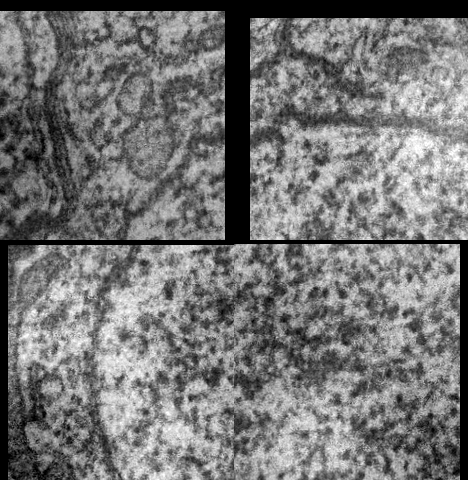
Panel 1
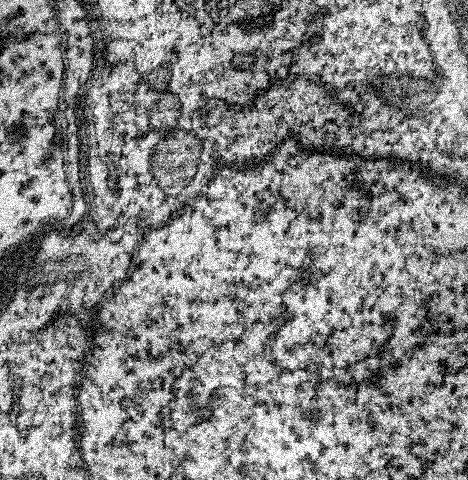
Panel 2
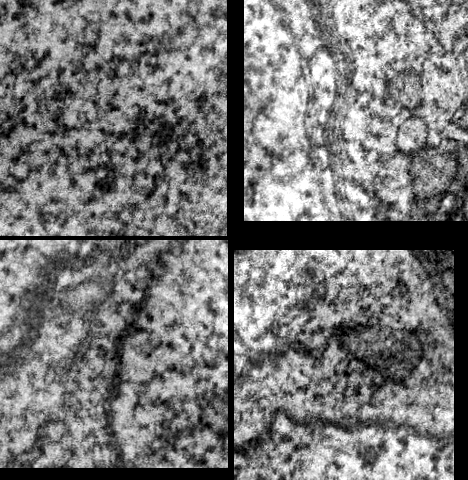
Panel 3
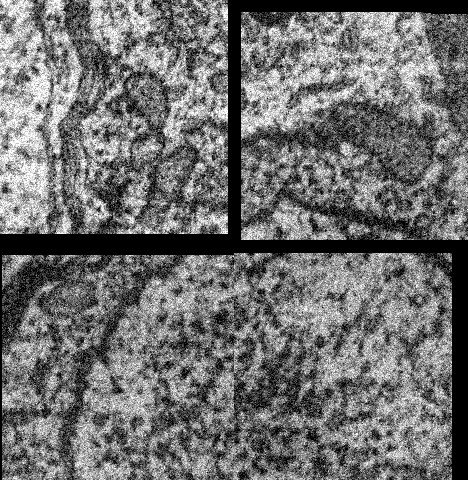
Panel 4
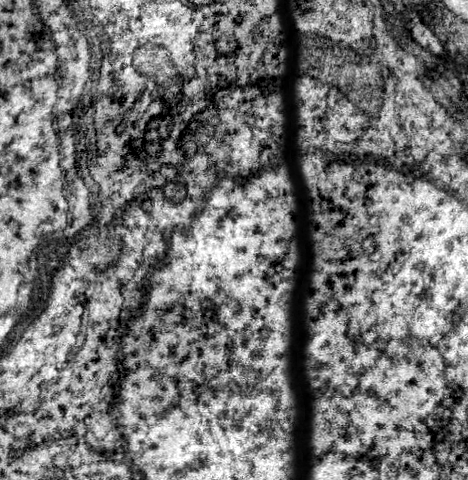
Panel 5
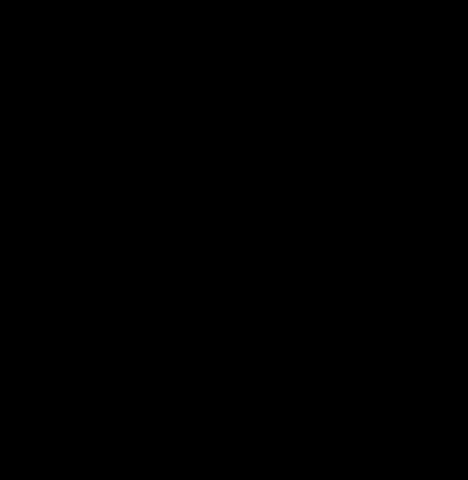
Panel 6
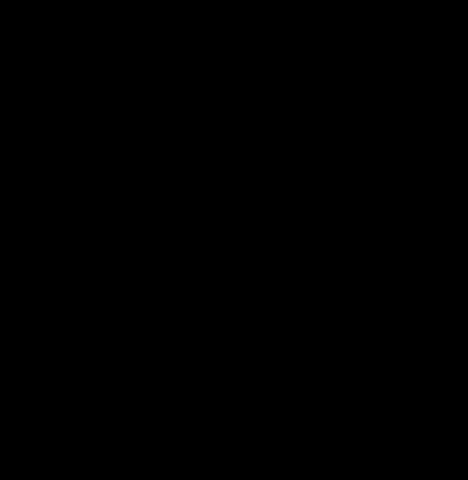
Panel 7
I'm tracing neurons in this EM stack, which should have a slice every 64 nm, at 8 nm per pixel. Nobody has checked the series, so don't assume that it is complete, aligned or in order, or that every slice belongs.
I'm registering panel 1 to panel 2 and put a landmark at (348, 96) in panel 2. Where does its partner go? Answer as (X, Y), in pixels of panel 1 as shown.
(341, 70)

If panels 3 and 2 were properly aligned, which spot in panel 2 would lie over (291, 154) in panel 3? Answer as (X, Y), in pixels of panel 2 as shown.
(40, 129)

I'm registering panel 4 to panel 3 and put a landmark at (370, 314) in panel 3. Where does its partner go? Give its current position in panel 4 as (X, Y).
(388, 104)

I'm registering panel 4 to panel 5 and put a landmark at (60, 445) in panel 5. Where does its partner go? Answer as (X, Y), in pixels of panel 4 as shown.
(21, 477)

